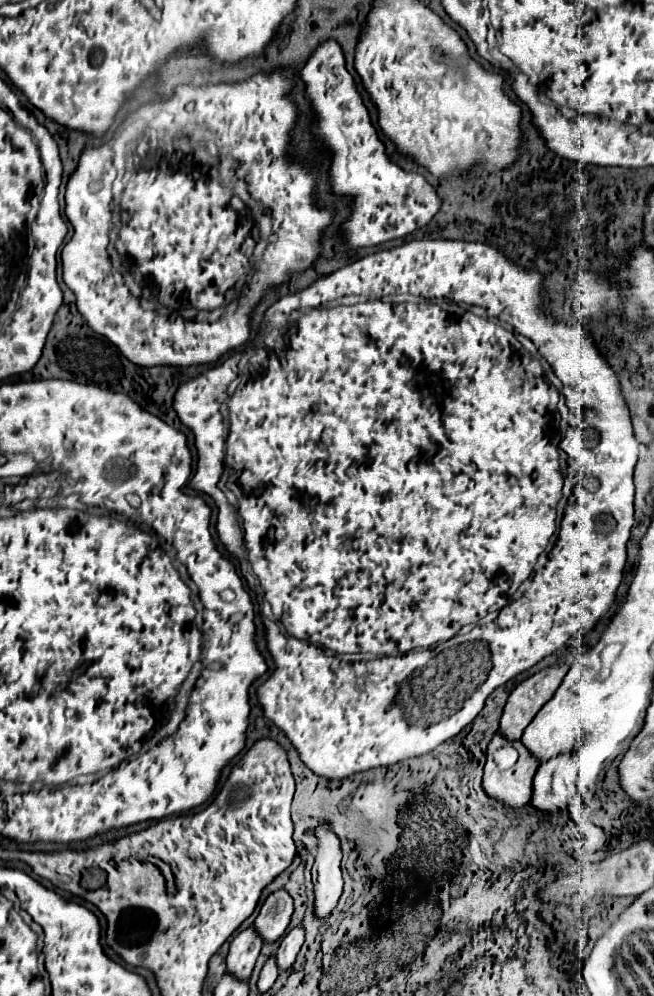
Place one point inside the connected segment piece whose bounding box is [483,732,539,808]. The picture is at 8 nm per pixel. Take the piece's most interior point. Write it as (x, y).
(513, 787)

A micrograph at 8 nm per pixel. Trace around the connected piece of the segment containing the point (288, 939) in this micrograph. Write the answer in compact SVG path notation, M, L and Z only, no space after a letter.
M295 926L295 928L287 930L287 934L283 936L281 946L277 950L279 970L285 970L285 968L289 968L293 964L293 960L299 954L299 948L303 946L303 942L305 942L305 930L303 930L303 926Z

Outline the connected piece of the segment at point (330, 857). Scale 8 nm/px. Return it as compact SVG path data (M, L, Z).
M321 822L315 830L315 836L319 840L317 856L313 864L313 886L315 886L315 912L319 918L327 918L331 910L335 908L341 890L343 890L343 878L341 878L341 844L339 836L331 830L331 824Z

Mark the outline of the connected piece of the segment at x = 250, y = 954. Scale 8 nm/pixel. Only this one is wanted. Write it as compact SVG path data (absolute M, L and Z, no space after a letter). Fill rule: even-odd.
M253 924L241 930L231 942L229 956L227 956L227 970L237 974L239 978L249 978L257 962L257 956L261 952L261 946L263 946L263 938L253 928Z

